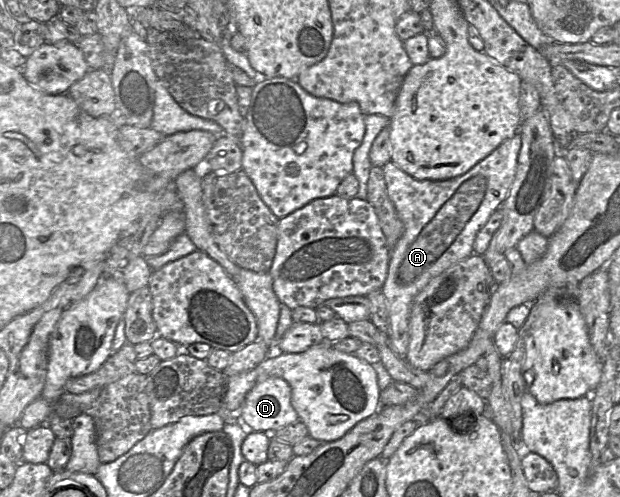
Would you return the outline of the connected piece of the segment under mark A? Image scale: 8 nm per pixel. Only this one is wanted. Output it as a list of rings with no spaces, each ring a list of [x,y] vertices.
[[[517,132],[469,171],[447,180],[415,179],[398,168],[391,160],[383,166],[387,193],[404,225],[404,232],[391,251],[388,276],[382,292],[386,297],[389,309],[389,338],[396,352],[404,358],[410,342],[409,319],[414,298],[433,278],[474,253],[473,246],[477,233],[486,224],[491,214],[499,209],[509,194],[516,174],[521,145],[522,138]]]

